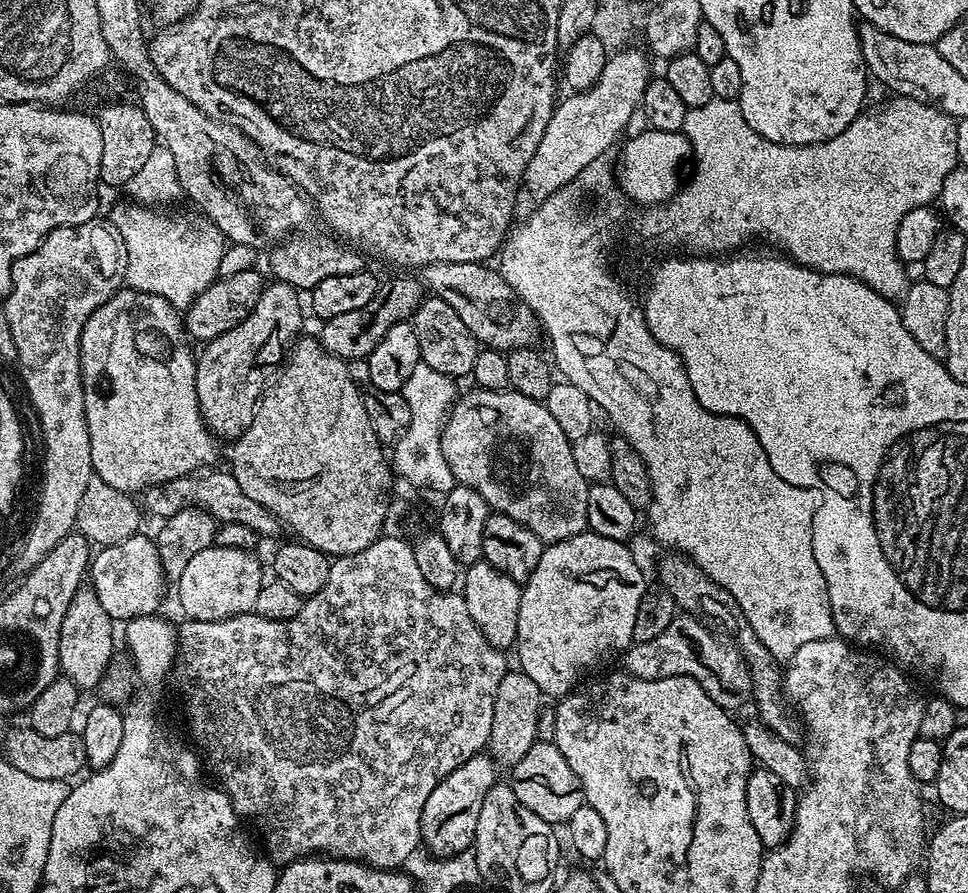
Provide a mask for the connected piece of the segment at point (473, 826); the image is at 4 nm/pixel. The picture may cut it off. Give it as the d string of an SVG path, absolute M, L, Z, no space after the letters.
M477 754L462 762L458 770L450 770L438 786L426 798L426 806L422 806L422 822L420 838L423 847L434 856L457 856L459 852L467 852L476 843L478 830L478 813L482 811L482 798L490 794L492 787L498 782L498 765L491 755Z

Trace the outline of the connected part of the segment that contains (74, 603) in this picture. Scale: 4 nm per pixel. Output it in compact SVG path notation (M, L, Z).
M81 586L74 594L66 614L62 618L62 630L58 638L58 662L63 679L69 680L78 690L92 688L103 681L112 660L112 628L114 622L106 614L98 594L91 586Z

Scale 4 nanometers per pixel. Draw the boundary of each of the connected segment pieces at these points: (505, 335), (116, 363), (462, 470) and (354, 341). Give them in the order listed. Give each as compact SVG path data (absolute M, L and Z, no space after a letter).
M454 262L453 264L426 264L423 268L419 269L418 276L422 281L423 287L427 289L431 295L442 298L446 302L450 302L450 306L454 306L454 314L458 314L458 318L462 318L462 322L466 322L466 330L470 330L470 334L479 342L481 345L489 348L499 348L501 350L511 350L514 348L530 348L533 347L537 342L536 339L541 339L542 329L540 326L540 320L530 310L530 306L526 306L526 302L522 302L516 293L512 291L512 288L504 283L504 277L499 271L496 272L487 263L481 262L475 264L474 262Z
M125 286L120 291L115 292L98 310L94 310L94 314L88 316L80 339L80 377L84 383L86 426L90 430L90 458L92 459L94 475L102 478L102 482L107 482L109 486L114 486L114 490L140 494L143 493L144 489L152 487L153 484L170 482L183 476L199 473L203 469L200 468L203 464L212 464L216 460L217 441L208 431L198 406L198 394L196 393L197 357L194 352L192 356L187 343L189 344L189 341L186 339L181 313L166 298L159 297L158 294L142 293Z
M476 388L471 391L466 393L465 396L463 393L453 404L452 410L448 414L448 419L444 422L442 438L440 439L442 442L442 454L454 474L457 484L465 484L470 490L478 490L478 494L482 494L482 498L487 502L492 512L500 512L506 518L514 518L514 522L526 526L526 530L530 530L536 537L548 544L556 544L560 540L565 540L585 531L588 528L586 498L588 497L589 483L582 478L582 474L578 474L578 466L574 466L572 441L566 438L566 434L562 434L562 430L558 427L558 422L554 422L554 417L550 415L547 403L534 398L526 398L526 394L518 394L511 390L495 392L485 388Z
M402 274L406 276L400 276L397 280L388 280L379 285L376 297L371 300L366 306L362 306L362 310L350 310L350 314L338 314L338 318L330 318L323 321L319 325L320 333L318 333L318 339L320 345L326 349L332 356L339 356L341 360L345 362L351 362L353 360L364 360L374 350L374 346L378 346L378 342L382 342L382 338L386 334L386 330L390 330L390 326L394 326L398 322L403 320L411 321L412 315L416 313L416 308L419 306L421 300L425 299L426 292L422 287L419 279L413 278L411 275Z

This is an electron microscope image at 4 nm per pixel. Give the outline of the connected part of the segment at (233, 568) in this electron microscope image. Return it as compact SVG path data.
M210 547L202 554L194 554L182 578L180 588L180 608L189 620L218 622L235 616L247 616L258 602L258 590L266 583L266 572L260 569L260 560L247 548Z

